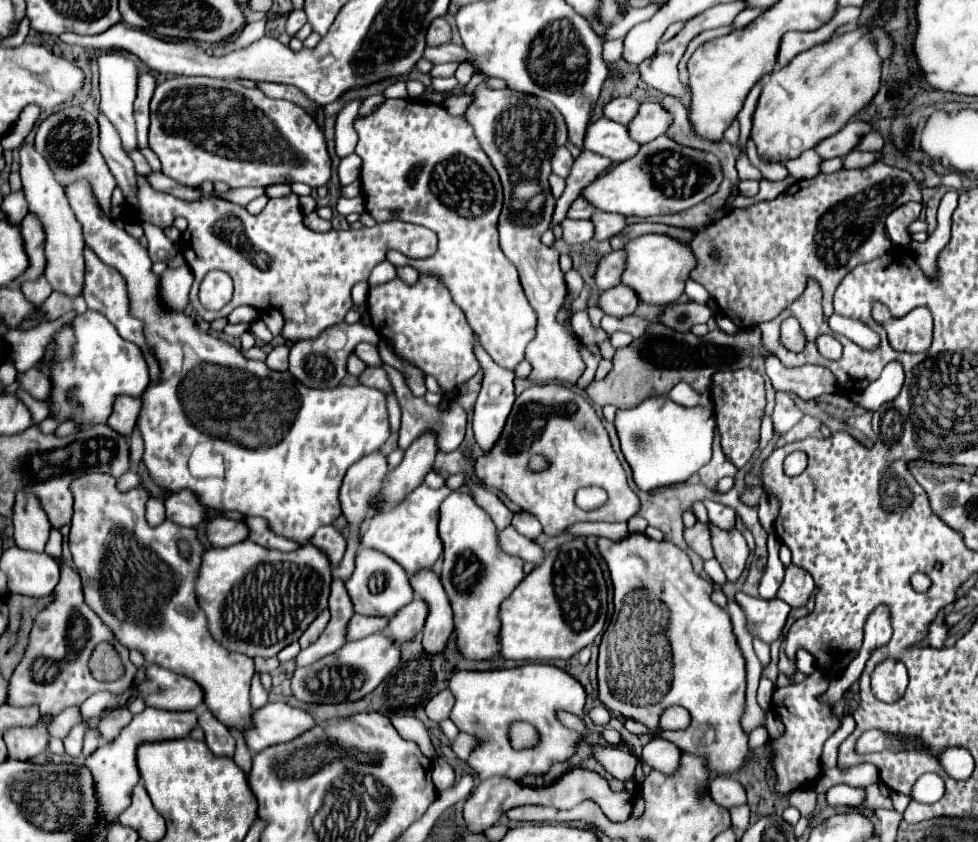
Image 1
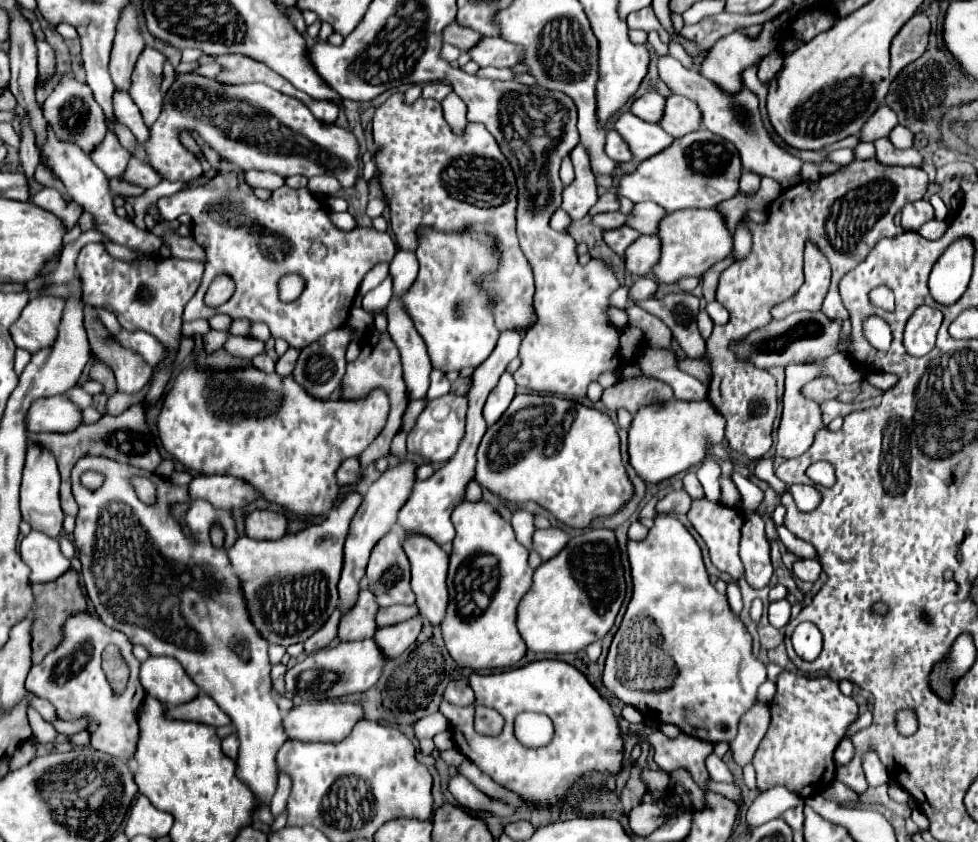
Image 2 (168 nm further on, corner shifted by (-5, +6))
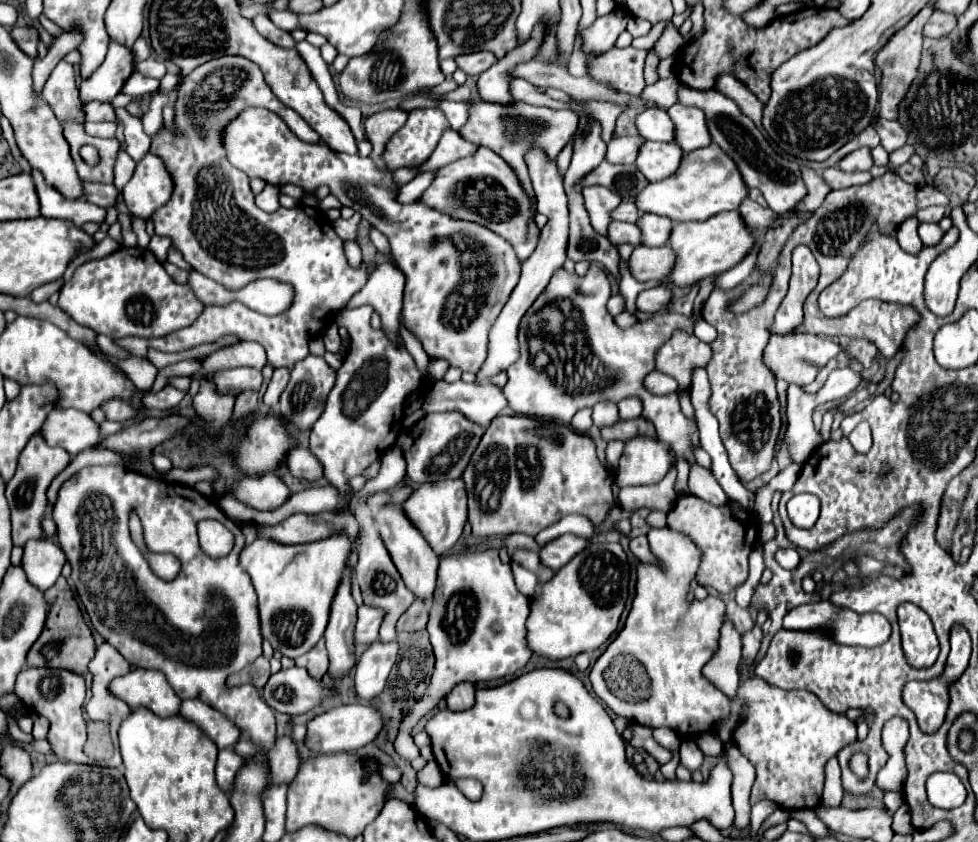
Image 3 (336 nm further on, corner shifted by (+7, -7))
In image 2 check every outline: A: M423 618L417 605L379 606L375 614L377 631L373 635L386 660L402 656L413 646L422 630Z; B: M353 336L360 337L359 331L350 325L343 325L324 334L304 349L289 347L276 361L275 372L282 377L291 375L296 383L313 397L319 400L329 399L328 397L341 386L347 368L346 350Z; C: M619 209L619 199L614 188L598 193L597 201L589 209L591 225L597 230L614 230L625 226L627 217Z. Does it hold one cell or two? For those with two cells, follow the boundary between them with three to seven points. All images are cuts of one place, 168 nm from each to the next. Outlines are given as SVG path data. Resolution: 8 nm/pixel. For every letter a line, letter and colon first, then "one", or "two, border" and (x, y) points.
A: two, border (418, 616), (412, 616), (377, 629)
B: two, border (299, 350), (295, 363), (291, 375)
C: two, border (619, 210), (602, 211), (590, 215)

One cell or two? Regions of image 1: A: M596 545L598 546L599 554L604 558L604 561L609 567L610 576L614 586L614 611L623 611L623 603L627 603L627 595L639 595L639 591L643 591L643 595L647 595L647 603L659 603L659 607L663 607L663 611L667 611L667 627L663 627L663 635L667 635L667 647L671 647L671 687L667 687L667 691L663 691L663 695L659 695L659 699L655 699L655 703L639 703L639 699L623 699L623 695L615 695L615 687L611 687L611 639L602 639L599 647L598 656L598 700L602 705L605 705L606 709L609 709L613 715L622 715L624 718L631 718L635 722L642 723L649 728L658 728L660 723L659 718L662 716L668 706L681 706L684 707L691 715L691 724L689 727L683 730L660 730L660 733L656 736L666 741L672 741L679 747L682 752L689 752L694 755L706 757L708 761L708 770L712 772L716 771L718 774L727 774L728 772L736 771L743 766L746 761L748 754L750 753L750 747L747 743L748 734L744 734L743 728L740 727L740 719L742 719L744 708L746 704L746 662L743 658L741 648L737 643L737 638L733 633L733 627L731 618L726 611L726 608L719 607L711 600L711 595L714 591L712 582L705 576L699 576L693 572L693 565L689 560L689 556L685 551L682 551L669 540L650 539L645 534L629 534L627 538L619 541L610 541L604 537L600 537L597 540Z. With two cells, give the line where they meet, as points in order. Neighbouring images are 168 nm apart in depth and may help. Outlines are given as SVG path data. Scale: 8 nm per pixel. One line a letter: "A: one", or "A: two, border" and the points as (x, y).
A: one

